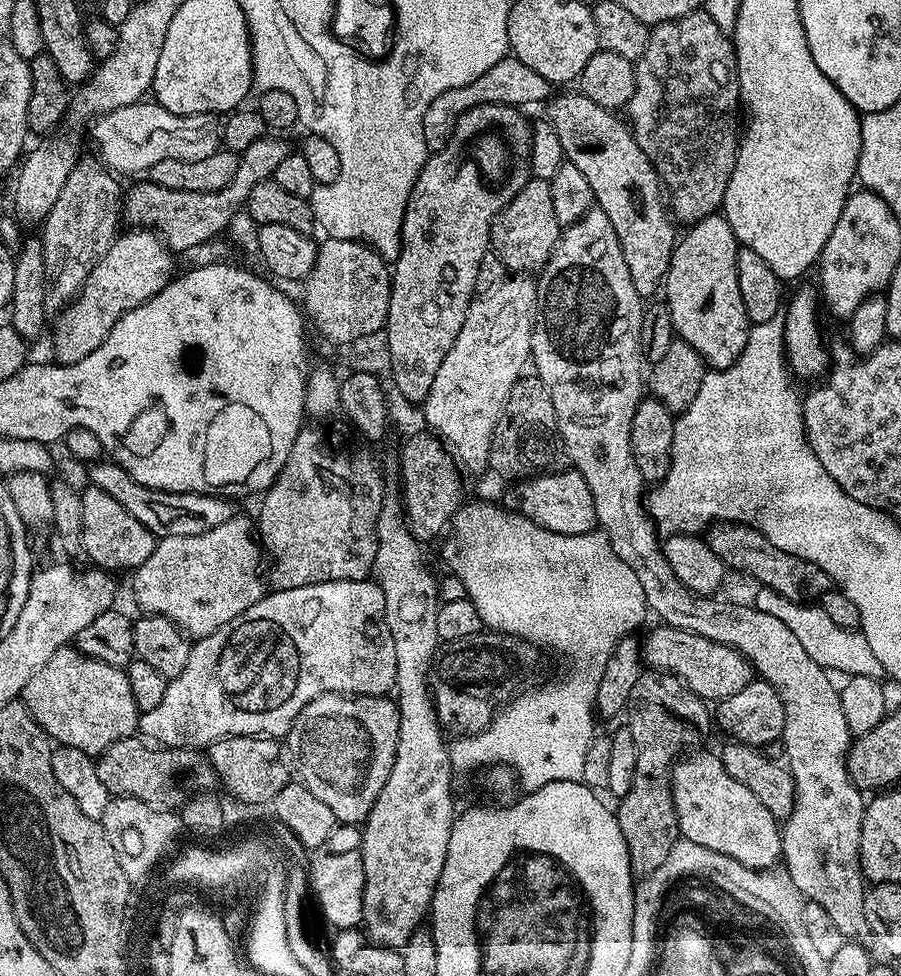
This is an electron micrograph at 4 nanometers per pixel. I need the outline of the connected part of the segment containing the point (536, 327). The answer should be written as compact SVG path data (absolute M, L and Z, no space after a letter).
M589 208L586 215L578 218L578 222L561 231L560 243L552 251L547 264L539 269L536 317L532 319L531 367L546 390L550 390L550 402L554 402L560 440L564 443L571 467L580 472L584 487L592 496L599 531L607 536L616 557L634 570L642 592L646 594L649 613L653 617L656 615L660 619L657 621L667 627L710 638L710 642L718 642L741 652L752 665L753 673L774 686L778 698L782 698L786 714L782 737L783 759L796 787L796 805L788 819L783 821L780 833L783 867L804 899L822 906L845 938L867 937L864 909L866 881L860 870L860 839L866 796L848 773L848 749L852 747L854 737L850 726L846 726L846 714L842 714L839 687L835 683L832 685L832 676L806 654L805 647L781 619L764 614L751 603L731 604L721 598L696 596L689 588L682 586L682 582L678 582L678 574L674 574L674 570L670 570L670 562L666 562L661 537L656 537L656 528L644 509L646 481L642 474L638 474L638 466L634 466L634 454L630 446L630 422L634 422L636 407L640 405L646 388L645 373L640 373L640 331L644 310L642 298L638 290L634 290L634 282L630 282L630 270L626 266L622 246L618 246L618 234L614 234L614 226L610 226L610 218L606 218L601 208Z

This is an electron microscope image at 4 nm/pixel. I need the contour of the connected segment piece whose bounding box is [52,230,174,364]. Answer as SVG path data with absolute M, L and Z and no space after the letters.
M128 230L125 236L124 233L117 235L110 250L106 250L106 254L98 262L98 266L94 266L94 270L90 270L90 278L86 278L86 282L75 300L63 309L62 315L59 317L59 319L61 318L60 328L52 334L52 352L56 355L53 356L55 363L82 362L82 358L86 358L86 354L98 350L98 346L102 346L106 334L110 334L110 330L114 330L114 322L118 322L118 318L122 318L122 314L126 314L130 310L142 306L150 298L154 298L154 294L158 294L158 290L165 288L174 279L172 268L174 269L173 253L155 231Z

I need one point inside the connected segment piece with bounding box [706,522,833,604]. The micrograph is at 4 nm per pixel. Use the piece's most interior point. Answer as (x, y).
(745, 549)

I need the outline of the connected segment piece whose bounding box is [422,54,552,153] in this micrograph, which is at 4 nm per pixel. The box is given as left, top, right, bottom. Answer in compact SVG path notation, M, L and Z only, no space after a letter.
M511 54L504 56L498 62L486 70L481 77L466 86L454 87L444 90L426 108L422 118L422 132L426 139L426 146L429 153L442 150L446 142L453 134L456 122L468 109L484 104L509 104L512 107L527 108L536 102L545 103L552 94L552 85L540 74L535 74L530 66Z

